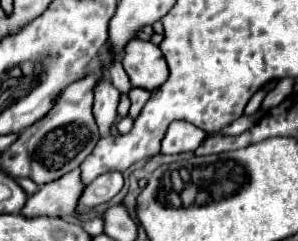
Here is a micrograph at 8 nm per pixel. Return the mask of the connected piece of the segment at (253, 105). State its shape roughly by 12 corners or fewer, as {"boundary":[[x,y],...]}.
{"boundary":[[257,91],[247,104],[243,115],[251,115],[261,107],[268,91]]}

